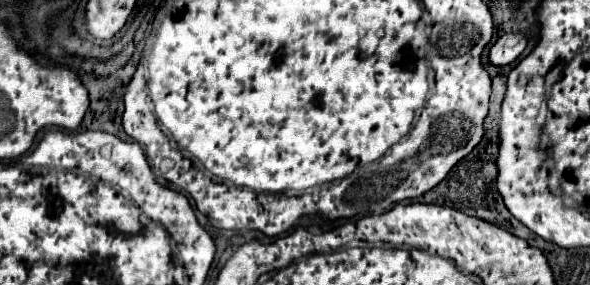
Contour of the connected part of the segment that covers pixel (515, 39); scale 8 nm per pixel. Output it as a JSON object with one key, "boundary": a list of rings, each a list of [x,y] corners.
{"boundary":[[[503,34],[497,38],[497,42],[489,50],[489,62],[493,66],[505,66],[515,62],[521,52],[525,50],[527,40],[523,34]]]}

